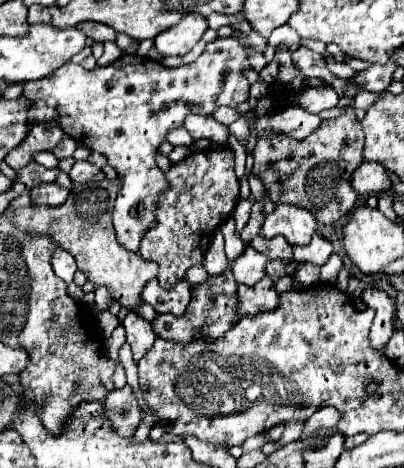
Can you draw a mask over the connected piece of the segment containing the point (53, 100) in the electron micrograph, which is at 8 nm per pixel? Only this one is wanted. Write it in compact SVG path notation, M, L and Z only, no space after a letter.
M235 37L215 39L207 43L197 61L183 67L163 67L161 63L123 55L107 67L91 71L81 65L67 63L45 79L23 83L23 97L31 101L27 119L35 123L59 123L61 129L83 143L87 149L103 153L111 167L121 177L121 187L115 199L113 225L117 241L129 249L139 251L141 241L155 221L159 199L167 191L167 177L157 167L155 157L167 133L183 125L185 115L211 115L217 107L237 107L249 97L249 83L243 79L243 67L249 67L243 45Z

